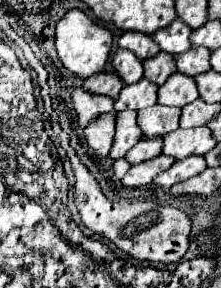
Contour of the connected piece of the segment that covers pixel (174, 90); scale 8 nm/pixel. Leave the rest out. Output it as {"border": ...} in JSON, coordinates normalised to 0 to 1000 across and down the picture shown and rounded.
{"border":[[[792,250],[738,299],[719,299],[719,361],[738,368],[810,368],[828,375],[837,361],[891,347],[891,299],[873,271],[846,271],[837,257]]]}

